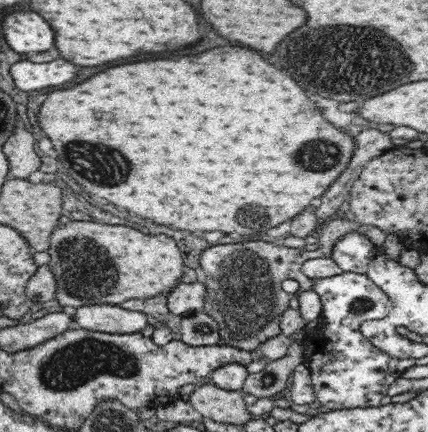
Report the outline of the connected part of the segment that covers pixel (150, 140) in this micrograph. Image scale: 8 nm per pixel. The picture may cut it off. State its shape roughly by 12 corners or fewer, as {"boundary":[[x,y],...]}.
{"boundary":[[258,53],[116,65],[38,123],[88,193],[261,234],[356,141]]}

